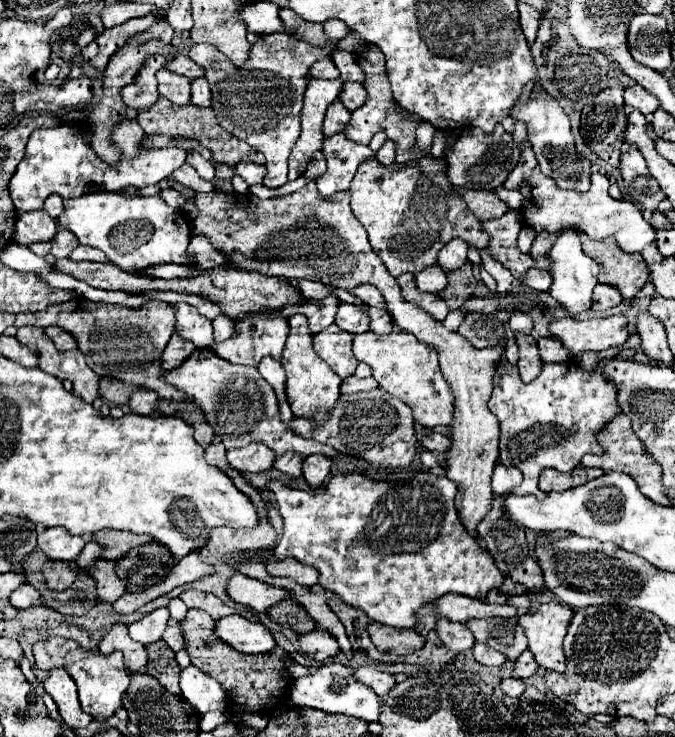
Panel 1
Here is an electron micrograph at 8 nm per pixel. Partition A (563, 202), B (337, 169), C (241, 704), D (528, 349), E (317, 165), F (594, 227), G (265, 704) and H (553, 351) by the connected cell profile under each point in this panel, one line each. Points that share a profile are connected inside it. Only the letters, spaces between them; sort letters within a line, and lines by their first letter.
A F
B
C G
D
E
H

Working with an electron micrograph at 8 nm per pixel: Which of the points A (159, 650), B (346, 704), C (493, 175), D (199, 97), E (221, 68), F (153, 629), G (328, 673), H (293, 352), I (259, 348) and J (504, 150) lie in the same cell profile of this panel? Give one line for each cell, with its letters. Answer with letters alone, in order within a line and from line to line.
A
B G
C J
D
E
F
H
I

